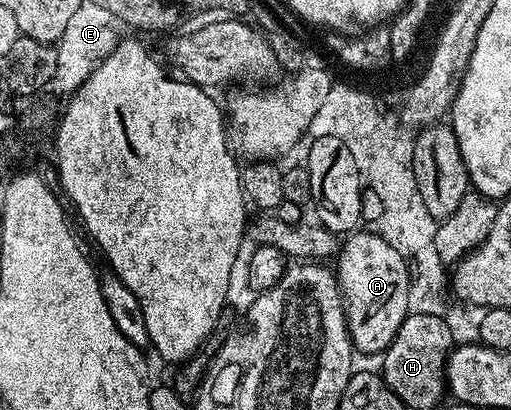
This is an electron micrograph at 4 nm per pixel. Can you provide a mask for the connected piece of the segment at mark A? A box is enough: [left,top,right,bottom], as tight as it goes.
[335,228,410,356]

